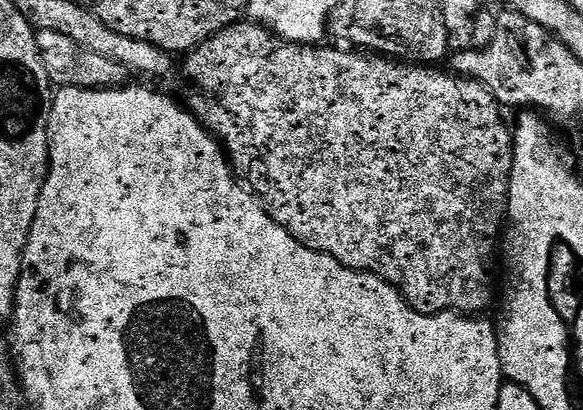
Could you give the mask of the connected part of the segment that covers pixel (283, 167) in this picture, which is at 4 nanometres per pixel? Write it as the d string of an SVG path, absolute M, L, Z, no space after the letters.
M240 21L221 29L186 56L187 64L183 71L195 82L196 91L189 102L190 110L219 140L236 172L256 171L263 175L263 179L256 181L254 190L263 200L267 212L297 241L309 249L332 255L339 263L355 271L379 275L386 283L395 286L417 311L483 313L491 303L491 294L497 291L495 263L491 258L497 255L501 232L505 227L511 162L515 152L513 131L503 124L504 112L498 101L476 79L465 79L446 70L439 71L443 69L431 65L408 65L371 53L356 53L351 49L338 51L335 47L323 46L288 43L262 23L254 21Z

